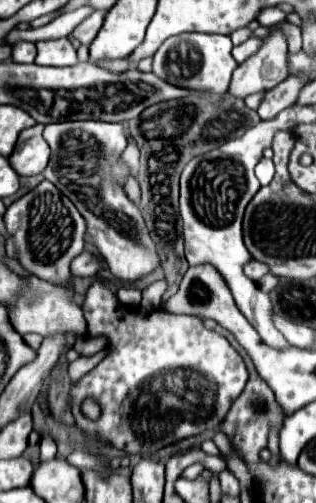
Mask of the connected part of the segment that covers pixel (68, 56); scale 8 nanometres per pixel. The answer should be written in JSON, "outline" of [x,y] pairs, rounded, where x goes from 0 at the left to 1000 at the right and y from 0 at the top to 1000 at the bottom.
{"outline":[[[218,76],[117,83],[111,123],[130,131],[237,131],[244,103],[237,103],[231,87],[218,83]]]}

